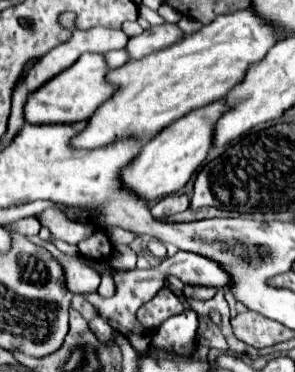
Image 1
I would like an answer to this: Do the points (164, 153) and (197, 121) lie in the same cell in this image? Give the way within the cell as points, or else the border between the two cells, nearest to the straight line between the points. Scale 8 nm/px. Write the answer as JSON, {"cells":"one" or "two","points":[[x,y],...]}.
{"cells":"one","points":[[182,138]]}

